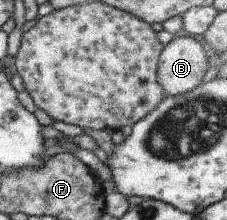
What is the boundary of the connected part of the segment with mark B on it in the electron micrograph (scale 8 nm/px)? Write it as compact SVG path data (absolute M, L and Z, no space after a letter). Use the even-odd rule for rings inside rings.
M181 35L163 46L158 55L156 76L167 96L197 87L210 67L206 45L198 38Z

